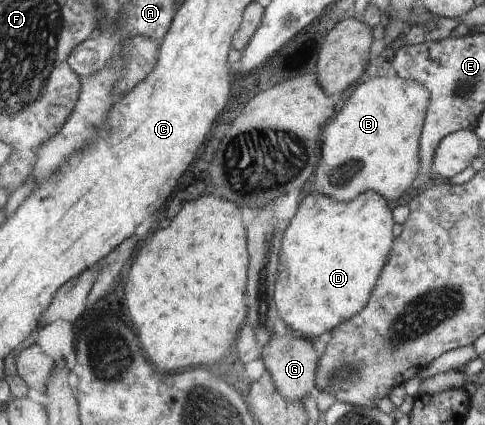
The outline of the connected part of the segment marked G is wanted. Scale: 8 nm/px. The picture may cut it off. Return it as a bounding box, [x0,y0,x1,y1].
[261,331,318,401]

